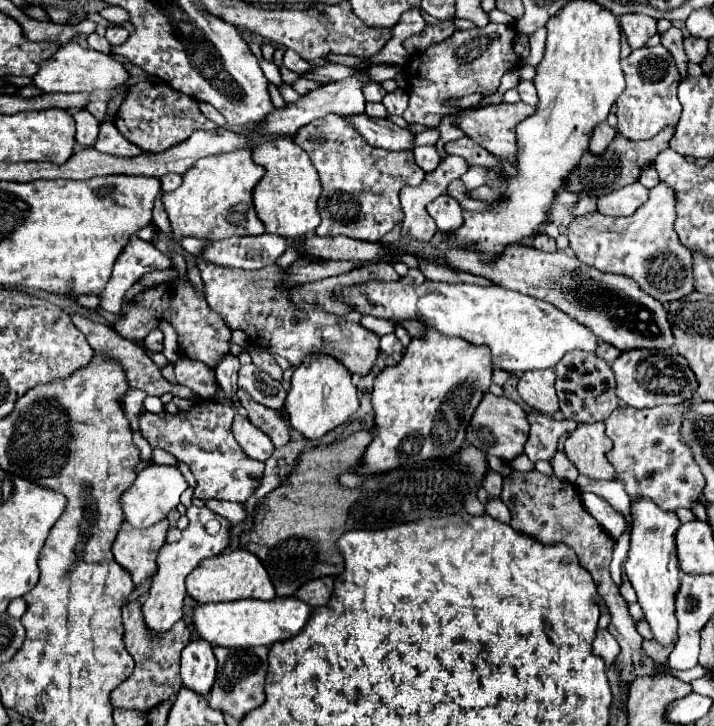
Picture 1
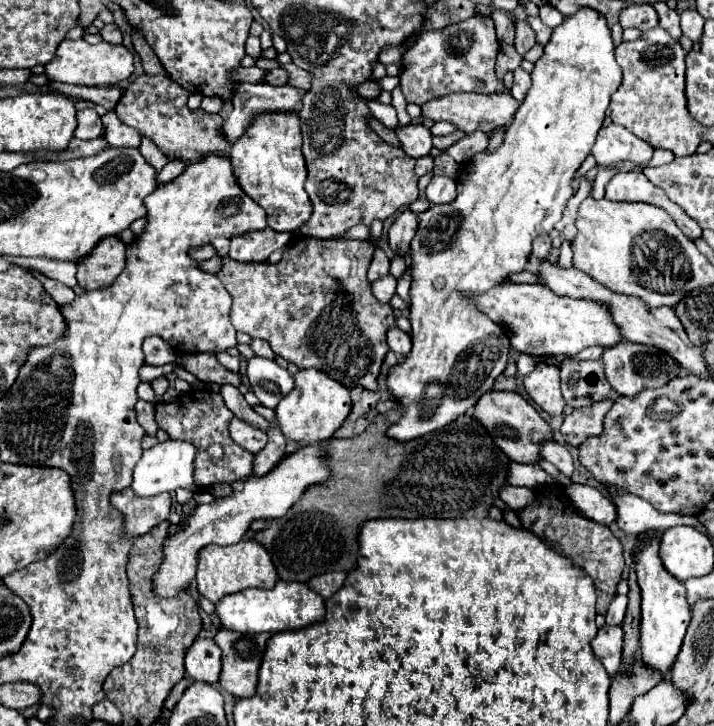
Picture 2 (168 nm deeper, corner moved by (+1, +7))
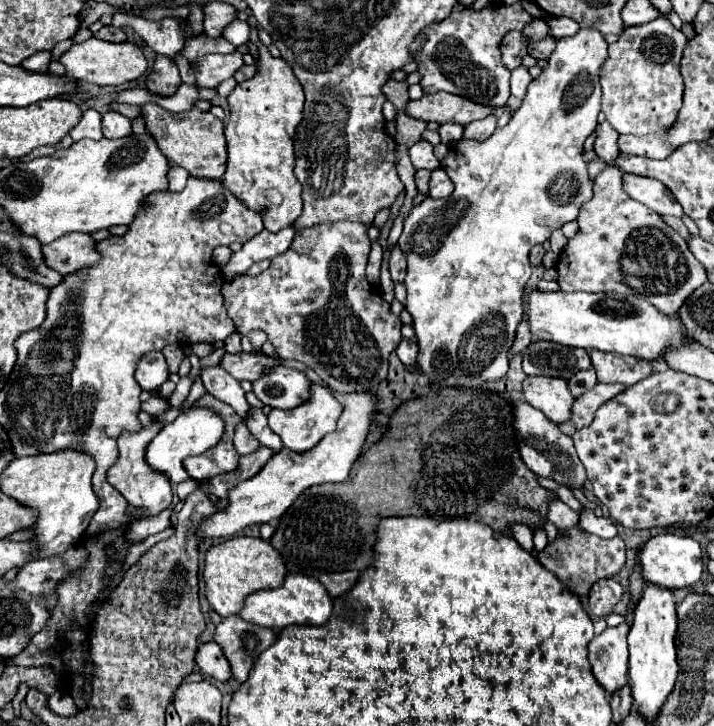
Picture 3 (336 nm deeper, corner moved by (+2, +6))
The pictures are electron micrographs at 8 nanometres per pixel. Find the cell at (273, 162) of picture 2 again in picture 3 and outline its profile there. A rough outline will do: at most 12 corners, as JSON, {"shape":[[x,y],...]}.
{"shape":[[259,47],[227,97],[221,183],[265,229],[303,211],[305,93]]}

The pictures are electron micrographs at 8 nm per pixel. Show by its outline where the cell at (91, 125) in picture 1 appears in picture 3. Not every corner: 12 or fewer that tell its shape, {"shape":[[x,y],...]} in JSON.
{"shape":[[95,109],[83,113],[69,131],[73,141],[101,139],[101,115]]}

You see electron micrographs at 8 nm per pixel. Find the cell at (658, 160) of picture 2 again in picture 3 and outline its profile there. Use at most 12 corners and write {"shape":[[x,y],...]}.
{"shape":[[607,121],[595,133],[597,157],[615,165],[619,133]]}

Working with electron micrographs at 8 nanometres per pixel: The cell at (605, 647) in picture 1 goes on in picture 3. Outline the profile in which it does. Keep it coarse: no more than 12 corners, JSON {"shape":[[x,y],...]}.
{"shape":[[629,625],[589,643],[593,677],[611,697],[627,685]]}

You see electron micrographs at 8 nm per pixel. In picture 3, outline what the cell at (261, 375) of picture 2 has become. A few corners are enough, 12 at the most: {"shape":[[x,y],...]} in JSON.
{"shape":[[281,365],[253,383],[255,395],[275,409],[309,401],[305,373]]}

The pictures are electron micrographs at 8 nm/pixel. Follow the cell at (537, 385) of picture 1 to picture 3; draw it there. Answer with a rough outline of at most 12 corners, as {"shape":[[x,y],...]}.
{"shape":[[527,377],[523,395],[557,425],[569,421],[565,379]]}

